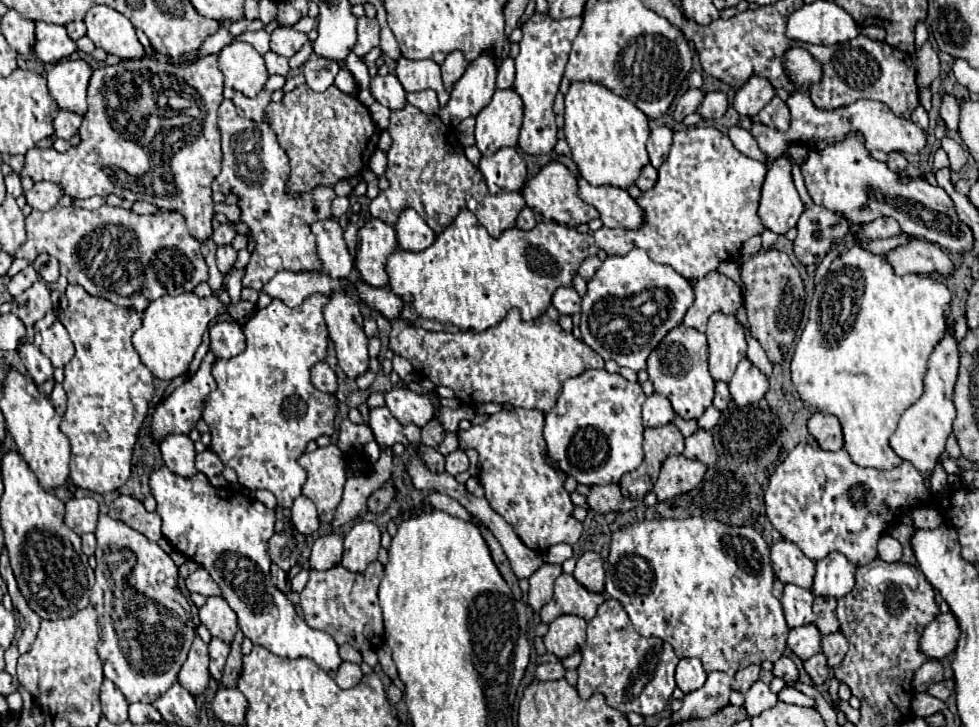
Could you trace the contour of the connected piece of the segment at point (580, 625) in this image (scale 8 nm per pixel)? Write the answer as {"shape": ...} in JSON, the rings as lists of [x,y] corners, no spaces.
{"shape":[[[560,615],[550,623],[548,633],[544,635],[544,645],[548,653],[554,653],[558,659],[570,657],[586,641],[586,621],[576,615]]]}

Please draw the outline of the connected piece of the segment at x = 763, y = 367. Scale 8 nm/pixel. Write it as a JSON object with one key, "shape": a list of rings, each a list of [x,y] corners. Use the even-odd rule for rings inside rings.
{"shape":[[[746,331],[746,339],[748,339],[748,359],[750,359],[766,377],[770,377],[770,375],[772,375],[772,363],[770,363],[770,359],[766,357],[764,349],[760,347],[760,343],[758,343],[754,337],[750,337],[748,331]]]}

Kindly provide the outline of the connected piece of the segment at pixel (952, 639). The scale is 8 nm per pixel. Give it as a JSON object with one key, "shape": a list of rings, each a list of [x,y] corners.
{"shape":[[[940,613],[922,633],[920,649],[932,657],[942,659],[950,651],[956,649],[956,643],[960,639],[960,627],[954,617],[954,613]]]}

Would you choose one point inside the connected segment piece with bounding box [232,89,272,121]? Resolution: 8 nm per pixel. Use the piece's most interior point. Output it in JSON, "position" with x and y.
{"position":[254,109]}

